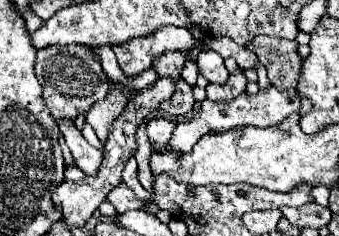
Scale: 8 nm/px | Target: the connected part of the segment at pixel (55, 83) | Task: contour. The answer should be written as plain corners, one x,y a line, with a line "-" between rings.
50,45
38,51
36,77
44,89
44,101
56,119
74,121
78,115
88,113
88,109
106,97
110,89
110,79
104,73
98,55
90,45

